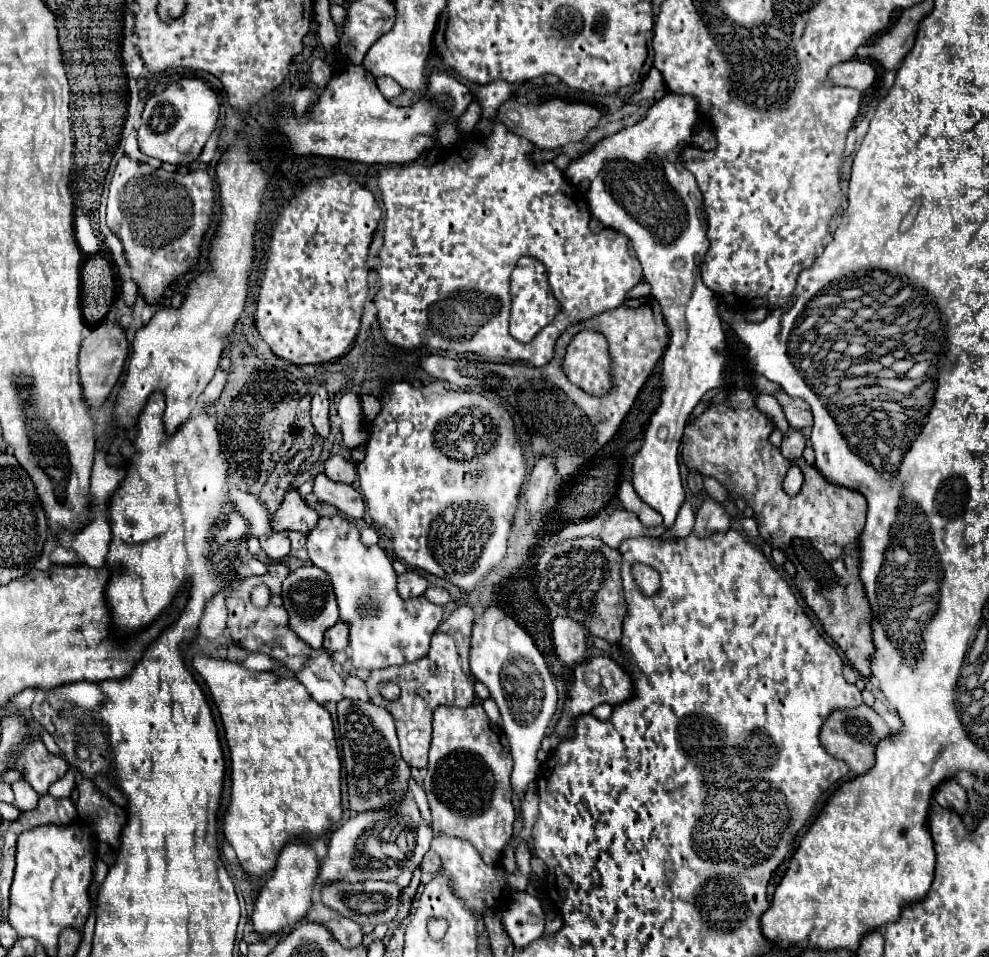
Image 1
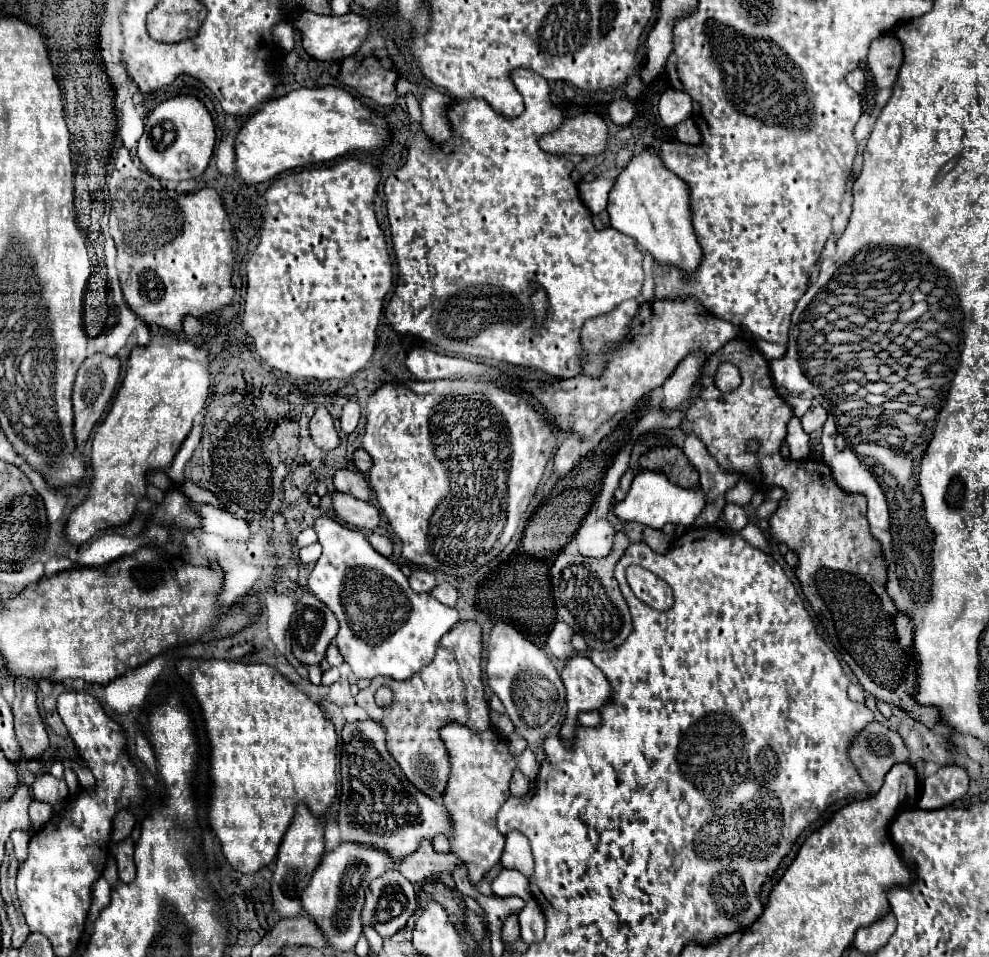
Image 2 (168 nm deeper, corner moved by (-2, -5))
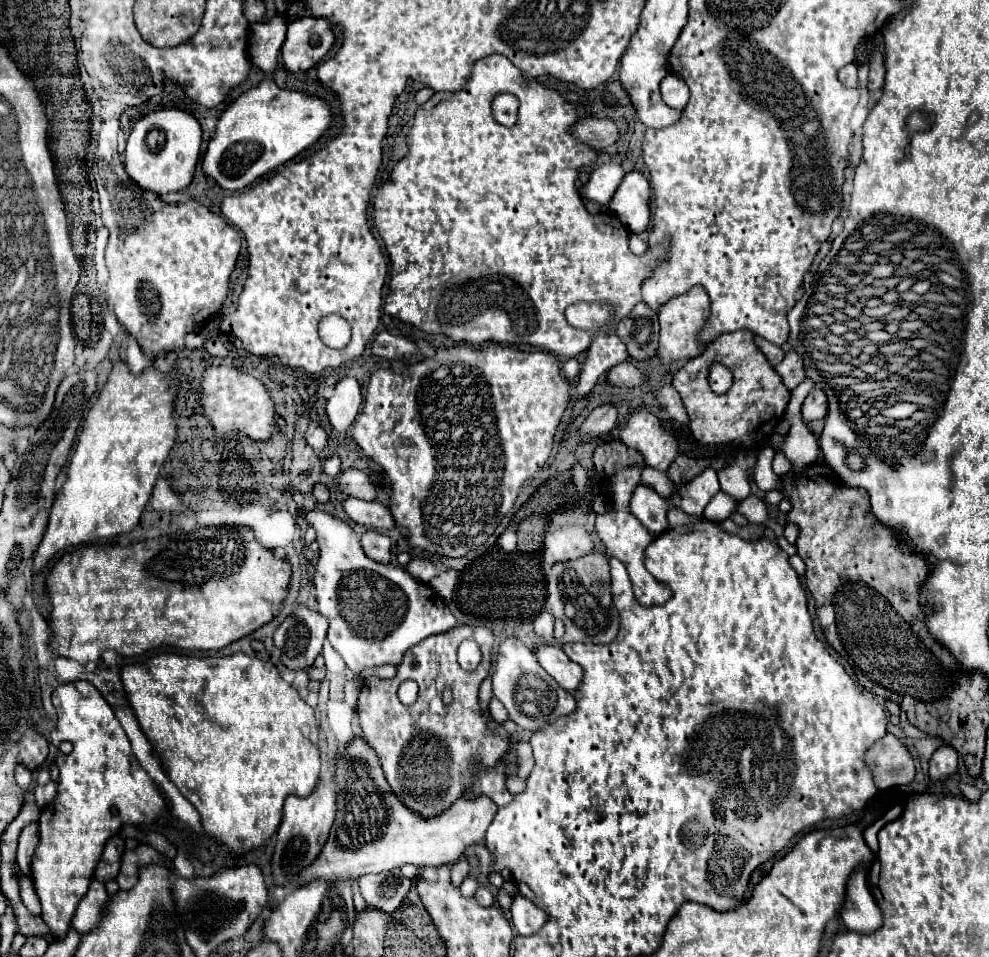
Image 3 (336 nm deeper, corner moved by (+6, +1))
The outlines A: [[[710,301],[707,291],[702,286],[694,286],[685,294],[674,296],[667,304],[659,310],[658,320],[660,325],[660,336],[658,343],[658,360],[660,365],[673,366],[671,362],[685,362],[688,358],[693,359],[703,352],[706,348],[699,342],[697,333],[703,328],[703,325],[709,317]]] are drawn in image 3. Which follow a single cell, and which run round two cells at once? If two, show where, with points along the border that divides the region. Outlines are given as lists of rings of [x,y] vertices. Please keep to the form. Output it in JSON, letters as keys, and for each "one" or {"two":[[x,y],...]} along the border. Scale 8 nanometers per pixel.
{"A":"one"}

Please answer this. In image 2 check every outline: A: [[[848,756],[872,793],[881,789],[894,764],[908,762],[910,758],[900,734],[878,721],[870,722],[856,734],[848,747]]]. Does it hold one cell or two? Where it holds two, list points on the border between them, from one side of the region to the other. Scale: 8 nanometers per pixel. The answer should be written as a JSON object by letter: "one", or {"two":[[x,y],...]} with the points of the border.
{"A":"one"}

